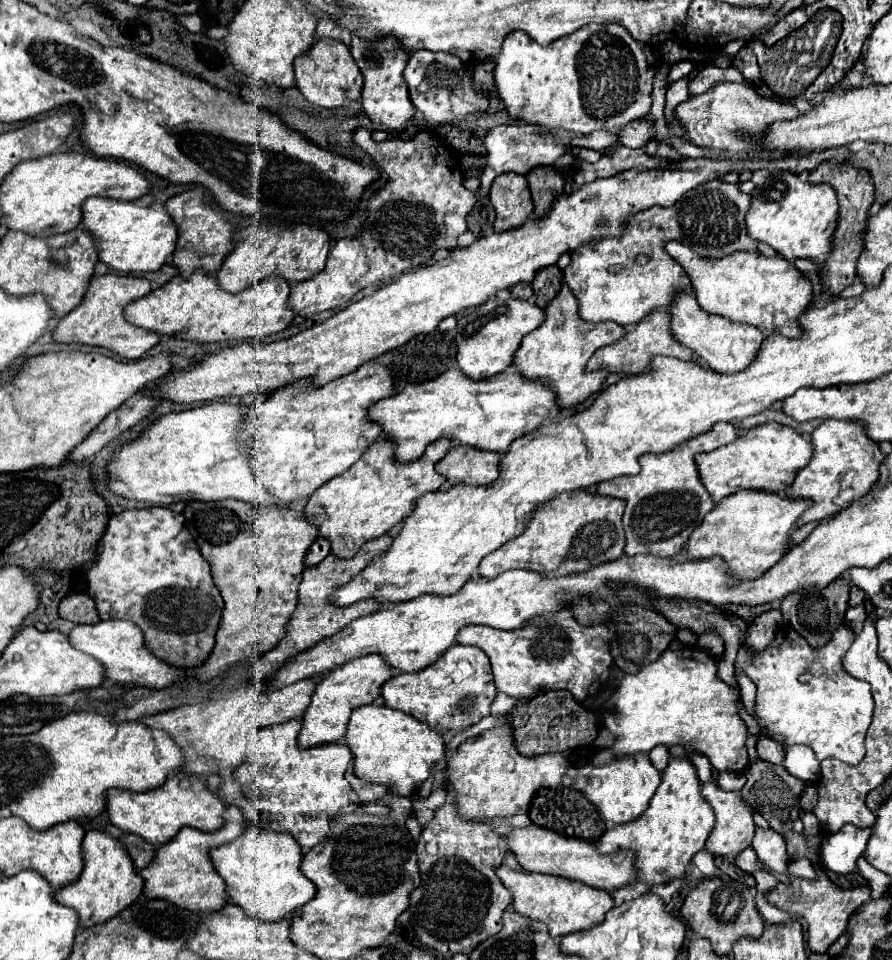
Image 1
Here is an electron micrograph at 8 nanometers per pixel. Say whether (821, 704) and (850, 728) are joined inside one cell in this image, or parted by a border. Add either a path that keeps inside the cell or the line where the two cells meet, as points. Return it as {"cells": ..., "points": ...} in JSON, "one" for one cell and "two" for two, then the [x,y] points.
{"cells":"one","points":[[844,715]]}

